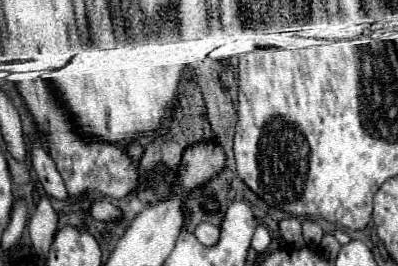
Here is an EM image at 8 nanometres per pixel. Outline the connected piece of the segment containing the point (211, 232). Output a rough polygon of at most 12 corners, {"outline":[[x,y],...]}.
{"outline":[[199,223],[195,237],[211,247],[219,239],[219,229],[211,223]]}

